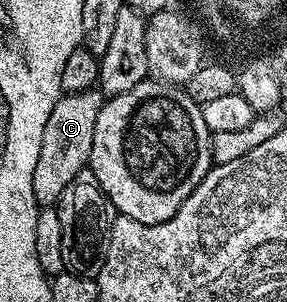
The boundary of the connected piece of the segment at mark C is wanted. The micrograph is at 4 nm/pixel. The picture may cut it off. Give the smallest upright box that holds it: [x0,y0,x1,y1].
[33,88,106,207]

